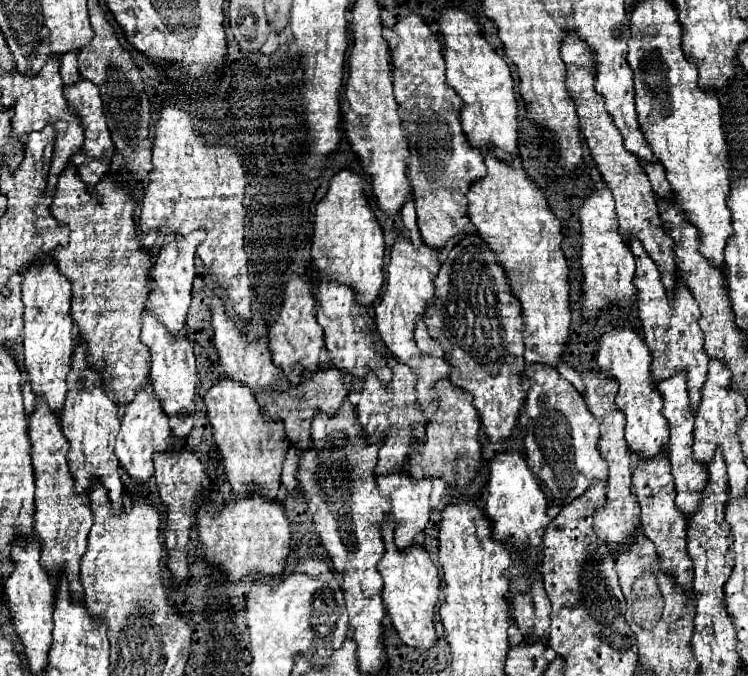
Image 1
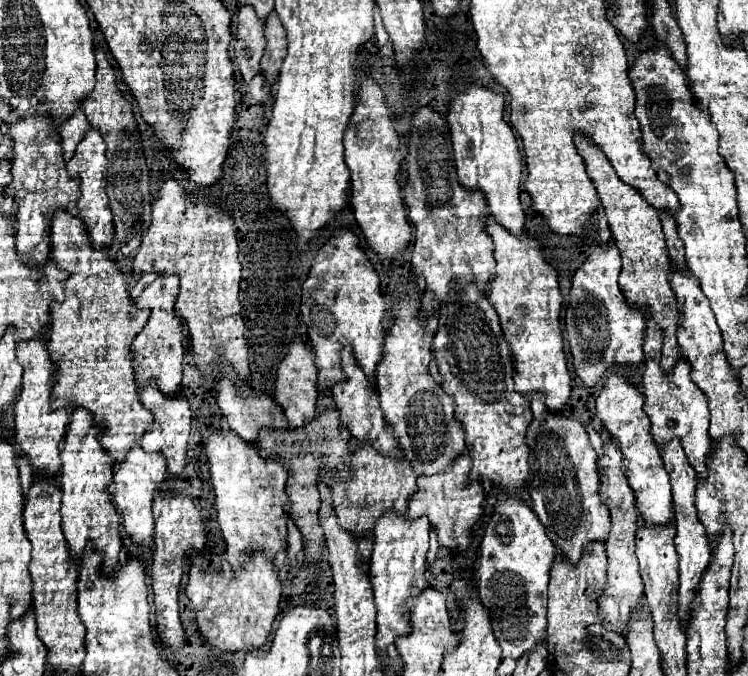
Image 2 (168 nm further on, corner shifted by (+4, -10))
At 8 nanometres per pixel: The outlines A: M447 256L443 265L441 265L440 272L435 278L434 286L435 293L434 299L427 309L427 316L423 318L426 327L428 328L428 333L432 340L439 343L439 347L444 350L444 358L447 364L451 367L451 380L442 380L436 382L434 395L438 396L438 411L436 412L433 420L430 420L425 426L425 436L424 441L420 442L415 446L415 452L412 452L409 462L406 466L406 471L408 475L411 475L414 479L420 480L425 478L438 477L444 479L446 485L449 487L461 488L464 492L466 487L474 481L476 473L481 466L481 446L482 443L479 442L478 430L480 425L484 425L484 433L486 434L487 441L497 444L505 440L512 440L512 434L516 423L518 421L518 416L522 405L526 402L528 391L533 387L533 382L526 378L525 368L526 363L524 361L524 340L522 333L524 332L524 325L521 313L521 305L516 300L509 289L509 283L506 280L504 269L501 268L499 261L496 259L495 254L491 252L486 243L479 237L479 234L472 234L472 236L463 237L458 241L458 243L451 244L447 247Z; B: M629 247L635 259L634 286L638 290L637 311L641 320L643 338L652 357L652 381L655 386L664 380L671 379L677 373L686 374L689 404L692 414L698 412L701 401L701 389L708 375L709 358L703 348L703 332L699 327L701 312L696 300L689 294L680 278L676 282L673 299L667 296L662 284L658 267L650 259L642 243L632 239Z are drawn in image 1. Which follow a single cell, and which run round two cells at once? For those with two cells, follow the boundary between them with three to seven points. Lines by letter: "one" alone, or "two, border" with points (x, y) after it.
A: two, border (450, 382), (462, 388), (472, 398), (472, 404), (481, 423)
B: one

